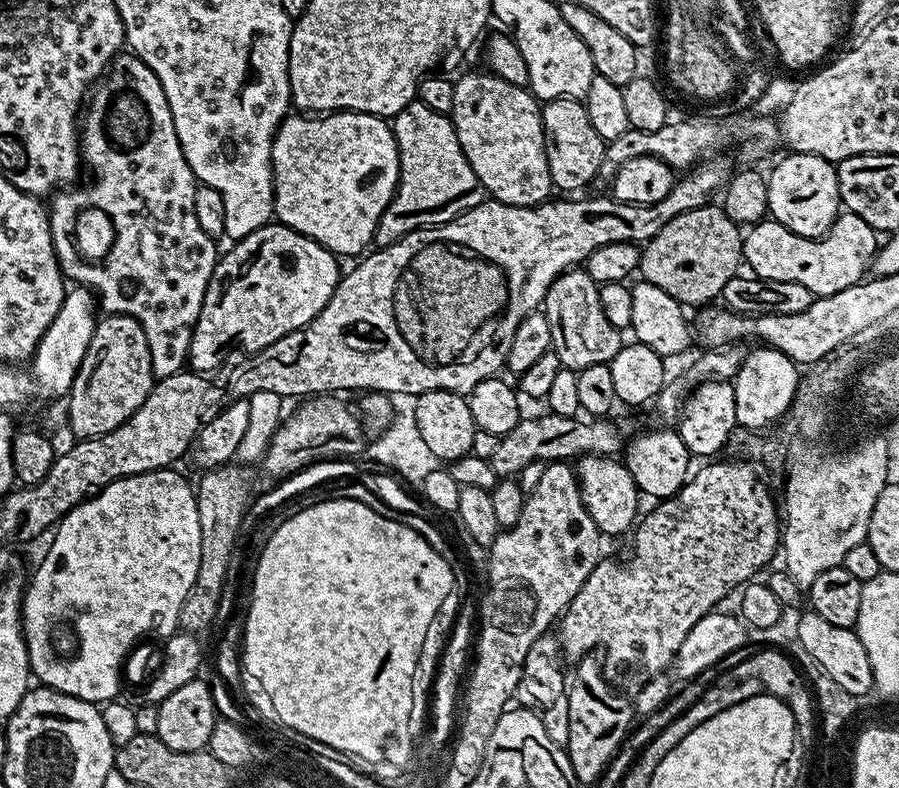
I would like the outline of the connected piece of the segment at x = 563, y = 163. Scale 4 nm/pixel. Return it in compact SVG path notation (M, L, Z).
M564 96L561 100L547 101L540 109L544 127L544 145L546 162L550 166L550 178L553 189L564 194L576 194L593 179L599 177L600 167L604 161L605 140L594 130L590 123L590 114L579 99Z

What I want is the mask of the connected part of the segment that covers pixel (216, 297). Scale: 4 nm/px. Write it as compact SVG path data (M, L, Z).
M282 223L263 224L254 230L254 234L246 234L231 247L216 261L198 322L192 331L188 364L201 374L215 373L233 355L231 352L235 348L241 348L239 351L244 354L261 352L266 346L278 342L278 338L304 328L324 309L326 302L330 302L340 284L342 267L336 253Z

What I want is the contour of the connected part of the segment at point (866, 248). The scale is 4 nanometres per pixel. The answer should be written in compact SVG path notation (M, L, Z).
M847 210L841 211L828 233L819 238L799 236L777 220L765 218L743 233L742 260L747 271L757 280L798 282L798 286L806 286L806 290L810 290L813 297L829 296L865 279L877 253L876 239L876 229L858 218L858 214Z

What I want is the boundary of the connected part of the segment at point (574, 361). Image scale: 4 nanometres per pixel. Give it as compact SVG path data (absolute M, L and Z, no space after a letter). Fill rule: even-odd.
M568 269L557 276L547 290L542 311L550 323L551 349L558 354L561 367L577 372L586 366L608 364L623 348L623 333L606 321L600 287L590 278L587 269Z

